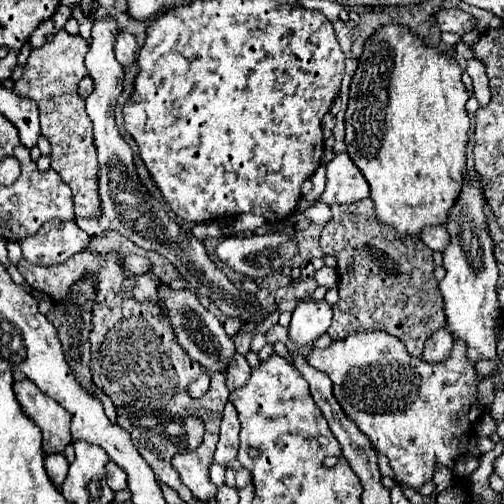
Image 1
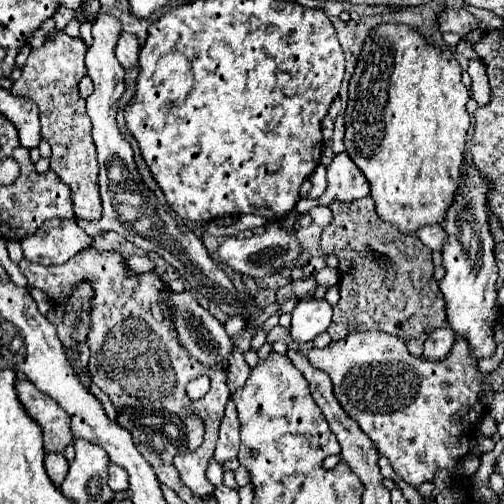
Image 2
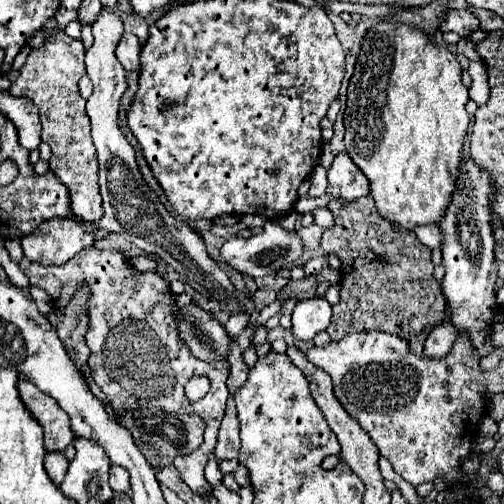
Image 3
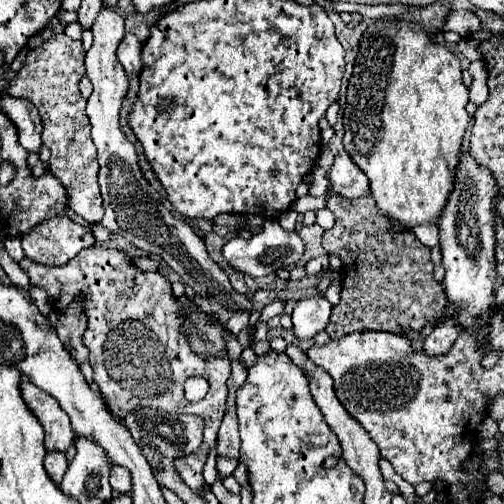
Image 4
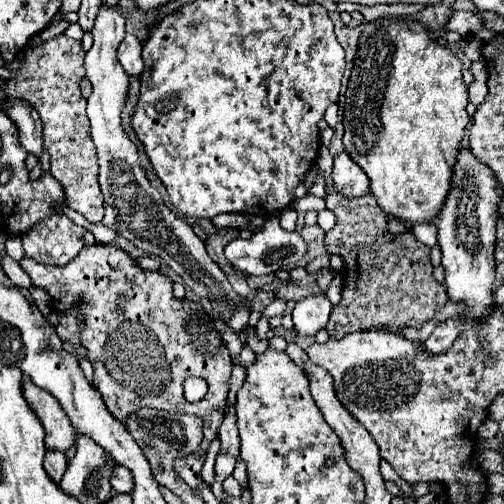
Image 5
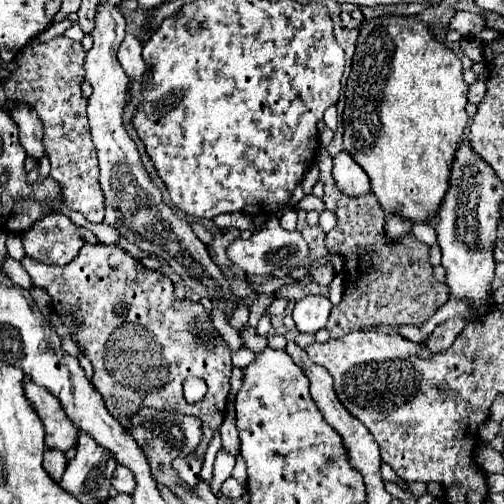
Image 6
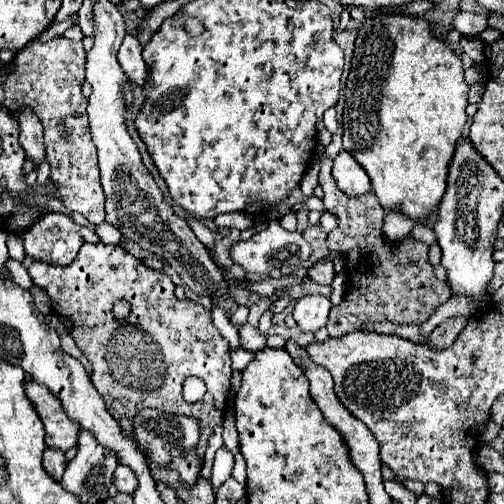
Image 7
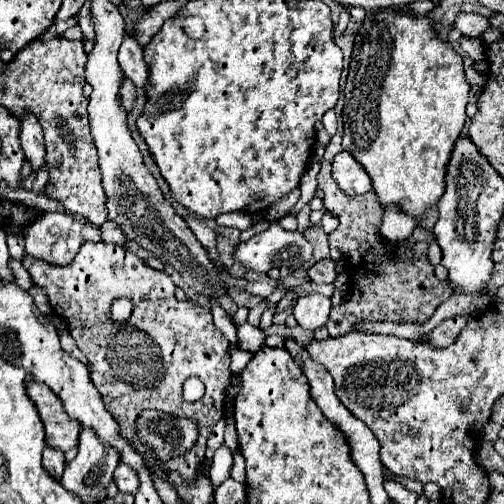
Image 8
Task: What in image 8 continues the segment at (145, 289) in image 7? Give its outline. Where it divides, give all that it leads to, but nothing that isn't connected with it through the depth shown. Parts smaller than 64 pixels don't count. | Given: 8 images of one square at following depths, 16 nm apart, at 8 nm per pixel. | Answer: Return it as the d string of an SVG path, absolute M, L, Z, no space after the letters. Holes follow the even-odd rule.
M84 242L76 258L66 266L48 264L30 256L26 256L22 264L32 276L32 282L48 294L54 314L68 322L72 338L90 364L92 382L106 410L118 422L120 436L133 444L149 470L154 464L152 453L139 441L135 425L144 404L170 416L196 422L196 444L186 454L174 456L164 464L166 470L176 470L186 480L194 480L196 468L204 460L206 440L224 414L224 394L232 376L228 368L230 356L226 352L230 342L214 326L210 308L176 300L176 284L168 274L150 268L142 258L118 244ZM118 296L128 296L134 302L130 320L120 324L120 328L108 322L108 308ZM190 376L200 378L206 386L204 396L196 402L182 398L182 384Z

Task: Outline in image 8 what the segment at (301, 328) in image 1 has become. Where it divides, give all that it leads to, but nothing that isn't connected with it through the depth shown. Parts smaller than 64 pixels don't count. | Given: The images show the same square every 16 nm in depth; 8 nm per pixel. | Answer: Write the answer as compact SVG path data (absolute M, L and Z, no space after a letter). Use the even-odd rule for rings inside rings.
M306 294L296 300L294 306L294 318L304 330L318 330L326 324L328 312L332 308L332 302L328 296L322 294Z

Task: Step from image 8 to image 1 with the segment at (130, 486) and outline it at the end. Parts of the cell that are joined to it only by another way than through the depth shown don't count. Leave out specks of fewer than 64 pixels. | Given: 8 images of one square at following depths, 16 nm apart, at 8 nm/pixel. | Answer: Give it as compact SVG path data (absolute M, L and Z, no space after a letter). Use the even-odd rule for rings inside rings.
M108 462L108 486L114 492L128 488L128 476L126 476L126 472L120 466L116 466L114 462Z

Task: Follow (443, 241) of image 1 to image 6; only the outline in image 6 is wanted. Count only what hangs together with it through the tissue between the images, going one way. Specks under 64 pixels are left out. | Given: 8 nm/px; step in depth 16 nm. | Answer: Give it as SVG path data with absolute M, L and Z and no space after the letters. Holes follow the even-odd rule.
M416 224L416 226L412 228L412 234L414 234L414 238L416 238L416 240L426 242L428 246L436 242L436 232L434 232L434 226L428 226L428 224Z

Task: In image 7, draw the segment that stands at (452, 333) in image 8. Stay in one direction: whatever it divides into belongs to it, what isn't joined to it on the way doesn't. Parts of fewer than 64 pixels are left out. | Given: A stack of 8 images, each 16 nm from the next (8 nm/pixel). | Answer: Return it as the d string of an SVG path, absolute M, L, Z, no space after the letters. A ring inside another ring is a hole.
M454 316L454 318L442 322L442 324L436 326L434 332L428 336L428 344L430 344L432 348L448 348L448 346L456 340L458 332L464 330L466 322L468 322L466 316Z

